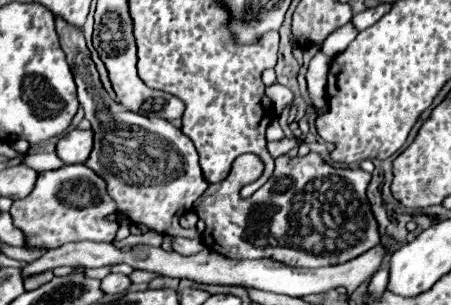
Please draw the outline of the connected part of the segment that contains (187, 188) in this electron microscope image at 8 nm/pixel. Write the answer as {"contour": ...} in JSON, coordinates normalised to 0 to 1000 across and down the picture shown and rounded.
{"contour":[[[124,56],[124,102],[164,239],[177,344],[208,430],[208,489],[191,528],[191,548],[235,593],[239,639],[253,652],[262,692],[284,705],[288,731],[324,738],[355,770],[430,777],[430,757],[421,764],[399,744],[399,711],[426,685],[430,659],[466,607],[443,554],[430,469],[381,403],[302,377],[275,357],[262,331],[244,325],[231,298],[208,200],[200,193],[186,102],[155,82],[137,56]]]}

